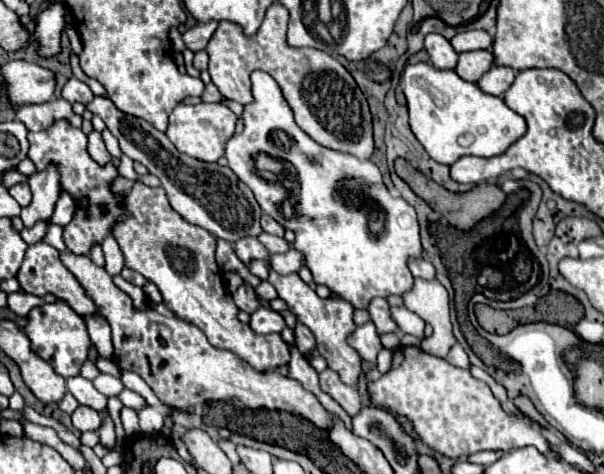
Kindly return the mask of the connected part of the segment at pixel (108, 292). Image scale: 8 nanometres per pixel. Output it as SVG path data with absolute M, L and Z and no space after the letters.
M71 251L59 253L61 263L75 275L75 279L83 285L85 293L93 299L97 311L107 317L113 329L113 347L115 347L115 363L121 369L135 371L153 393L173 409L189 409L213 401L229 401L237 397L249 409L277 409L289 411L309 419L313 425L321 429L329 429L333 425L329 411L317 401L317 397L303 389L299 381L287 379L279 371L257 373L245 361L235 357L235 353L213 347L205 333L195 325L189 325L177 317L163 317L155 309L135 311L131 305L131 297L113 285L111 275L95 265L87 255L75 255Z

